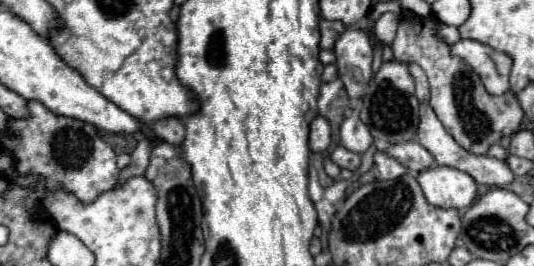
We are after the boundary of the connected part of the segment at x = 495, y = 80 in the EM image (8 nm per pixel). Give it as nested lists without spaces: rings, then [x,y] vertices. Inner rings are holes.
[[[462,39],[454,43],[452,53],[462,57],[482,77],[488,93],[504,95],[510,89],[510,55],[502,55],[500,51],[494,51],[492,47],[486,47],[484,43],[478,43],[474,39]]]

